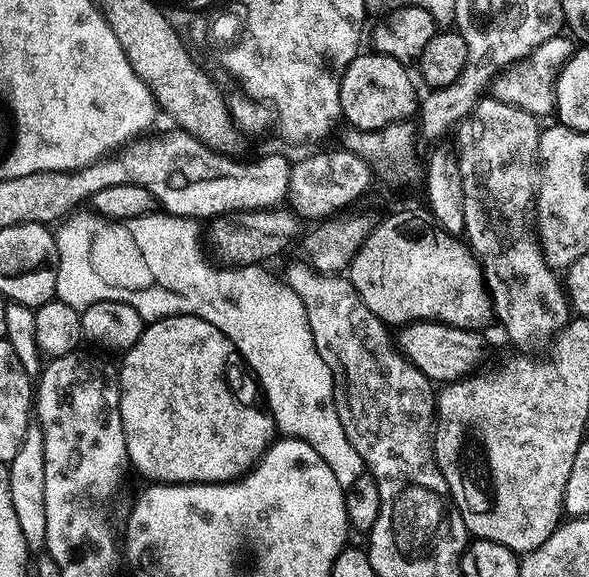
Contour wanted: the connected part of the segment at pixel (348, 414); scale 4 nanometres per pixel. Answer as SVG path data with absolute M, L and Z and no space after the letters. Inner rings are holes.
M308 262L293 263L290 265L286 273L283 273L283 280L285 284L291 287L291 291L295 295L299 295L299 299L305 308L305 318L309 324L309 333L313 337L315 347L319 351L319 355L327 363L327 367L333 373L333 384L335 386L335 404L337 407L337 414L341 420L343 431L347 435L347 439L355 447L355 451L361 456L364 468L372 473L378 479L386 477L389 481L402 481L405 485L410 485L410 490L424 491L426 494L435 497L444 497L449 492L445 477L438 466L438 462L434 456L434 442L431 438L434 436L435 430L435 389L431 384L429 378L424 375L414 366L406 357L401 356L400 350L394 345L393 335L385 322L381 321L374 312L371 311L361 297L354 291L354 287L349 282L348 276L334 275L332 273L320 273L313 268Z

